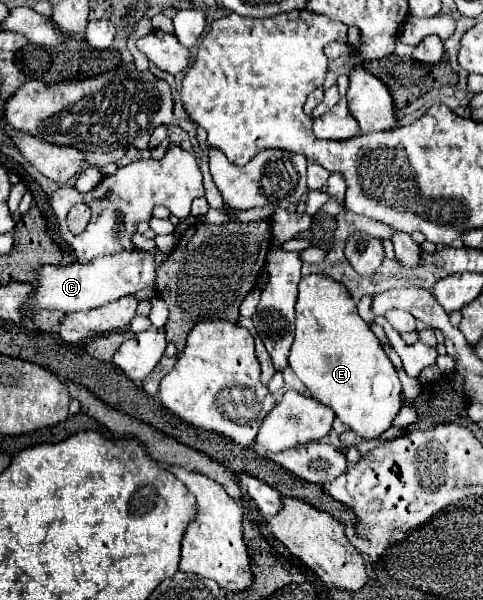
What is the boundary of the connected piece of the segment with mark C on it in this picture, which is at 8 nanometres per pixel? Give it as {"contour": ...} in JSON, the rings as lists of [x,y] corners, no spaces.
{"contour":[[[121,250],[117,254],[99,256],[87,264],[43,266],[37,278],[37,294],[29,298],[29,308],[35,310],[65,310],[79,312],[99,308],[123,296],[133,296],[143,288],[155,288],[155,254],[147,250]]]}

